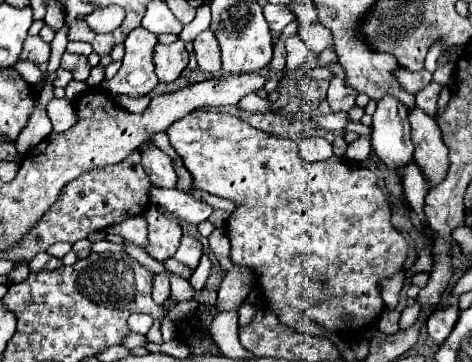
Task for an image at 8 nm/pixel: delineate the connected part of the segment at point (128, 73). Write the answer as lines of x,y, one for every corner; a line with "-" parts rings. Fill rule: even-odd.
135,28
125,40
125,58
119,72
103,80
101,86
111,94
125,94
129,98
147,96
157,84
157,76
153,72
153,50
158,43
157,35
145,30

